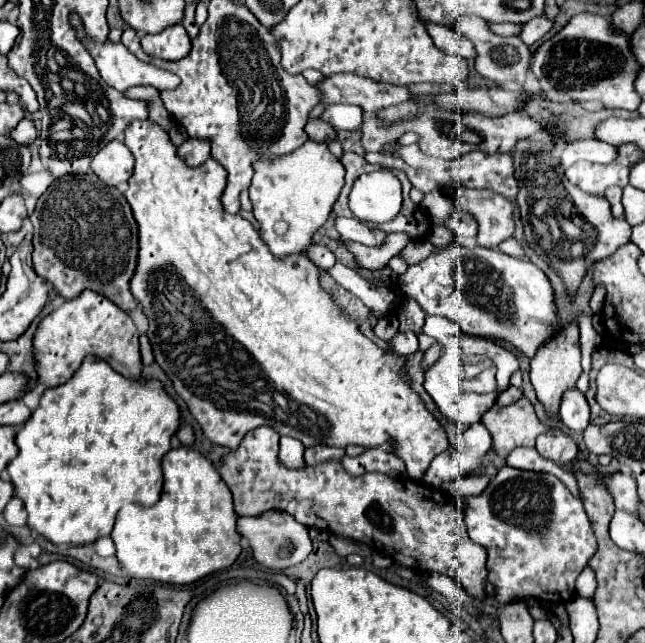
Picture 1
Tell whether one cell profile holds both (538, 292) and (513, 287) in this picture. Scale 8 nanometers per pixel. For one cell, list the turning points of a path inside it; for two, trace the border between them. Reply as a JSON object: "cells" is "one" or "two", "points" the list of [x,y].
{"cells":"one","points":[[527,280]]}

